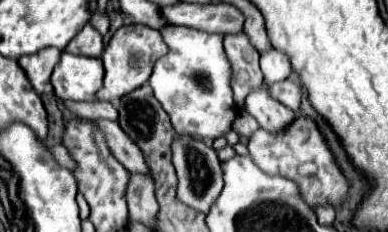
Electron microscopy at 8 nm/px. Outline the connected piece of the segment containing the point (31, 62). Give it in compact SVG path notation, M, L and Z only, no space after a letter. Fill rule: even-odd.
M45 48L43 52L21 56L17 60L19 66L25 70L29 82L37 90L37 94L53 92L51 72L53 72L55 64L59 62L59 56L61 56L61 50L57 50L57 48Z

